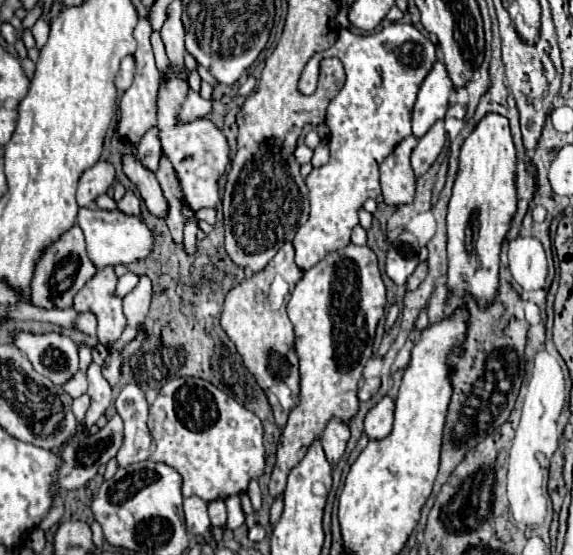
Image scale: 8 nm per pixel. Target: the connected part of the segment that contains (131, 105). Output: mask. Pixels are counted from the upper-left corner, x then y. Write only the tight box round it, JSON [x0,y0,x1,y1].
[119,19,161,147]

